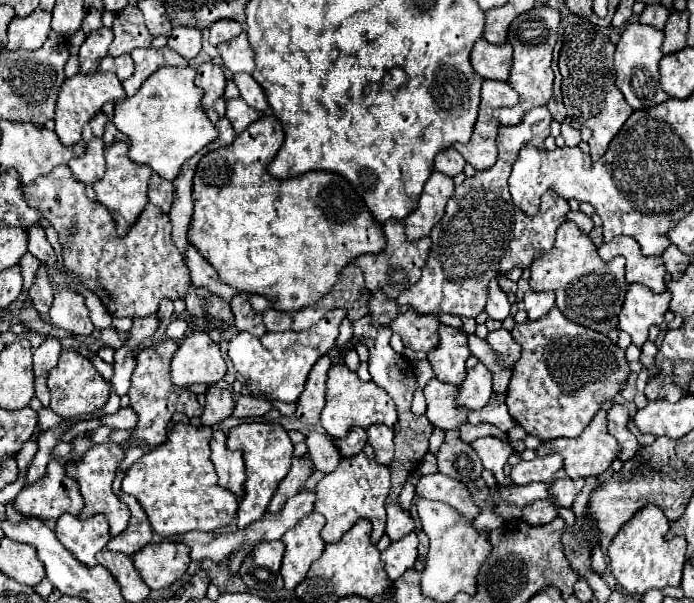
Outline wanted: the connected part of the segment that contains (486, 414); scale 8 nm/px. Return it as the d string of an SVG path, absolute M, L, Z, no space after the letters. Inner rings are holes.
M493 393L489 403L481 411L469 413L469 421L507 421L505 429L517 425L517 421L507 413L505 397L507 397L507 393Z

